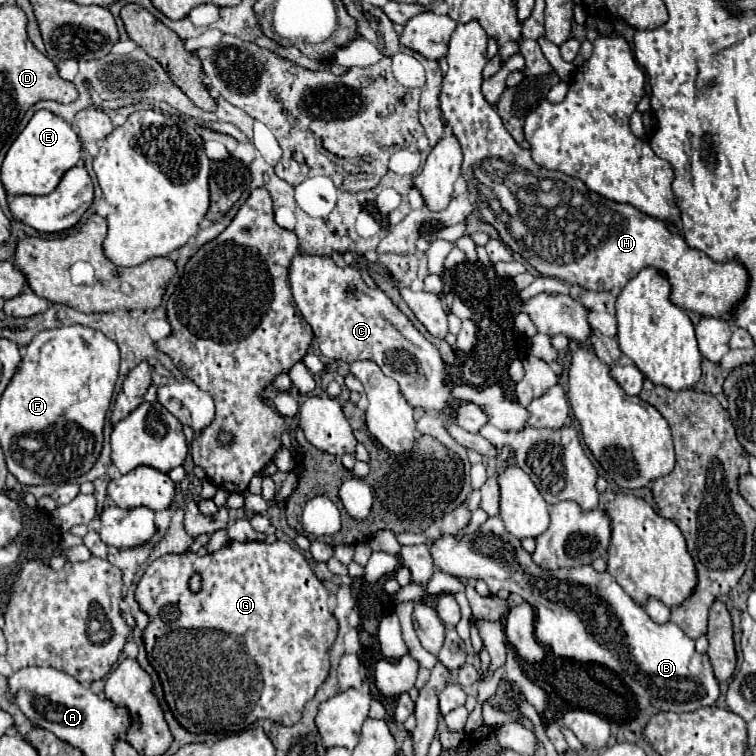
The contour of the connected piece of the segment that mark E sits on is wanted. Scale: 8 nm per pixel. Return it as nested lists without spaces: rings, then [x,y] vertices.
[[[36,111],[24,131],[10,145],[2,163],[2,183],[10,195],[48,195],[52,193],[62,175],[76,167],[82,155],[78,133],[70,123],[50,111]]]

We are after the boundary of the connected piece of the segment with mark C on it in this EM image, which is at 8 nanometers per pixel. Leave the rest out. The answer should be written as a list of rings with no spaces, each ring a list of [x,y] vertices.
[[[296,253],[290,263],[290,289],[294,301],[314,331],[316,343],[320,353],[326,359],[340,359],[346,363],[352,361],[372,361],[376,363],[384,375],[392,377],[400,385],[402,397],[412,405],[424,411],[442,411],[444,405],[450,401],[450,389],[444,385],[446,379],[446,365],[440,357],[440,351],[412,325],[412,321],[390,301],[390,297],[380,289],[370,289],[360,271],[356,267],[338,267],[332,257],[324,255],[310,255],[310,253]]]

